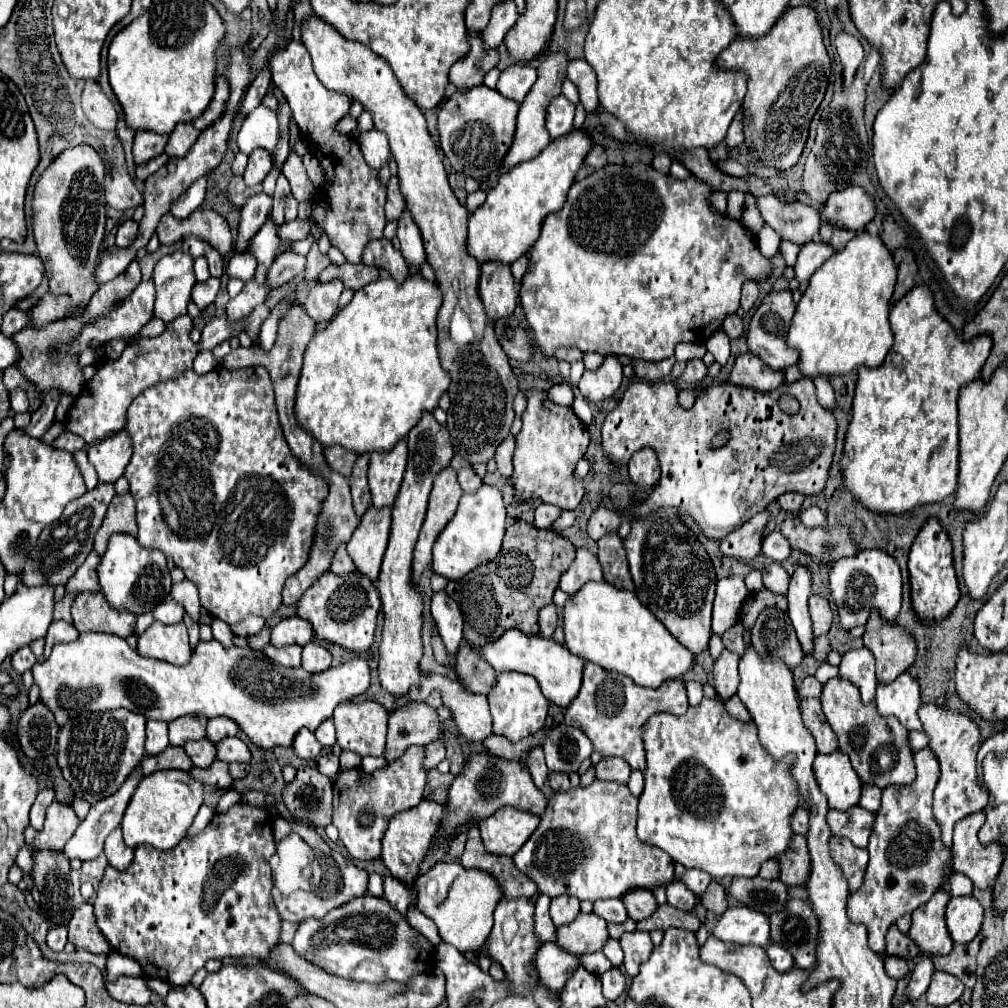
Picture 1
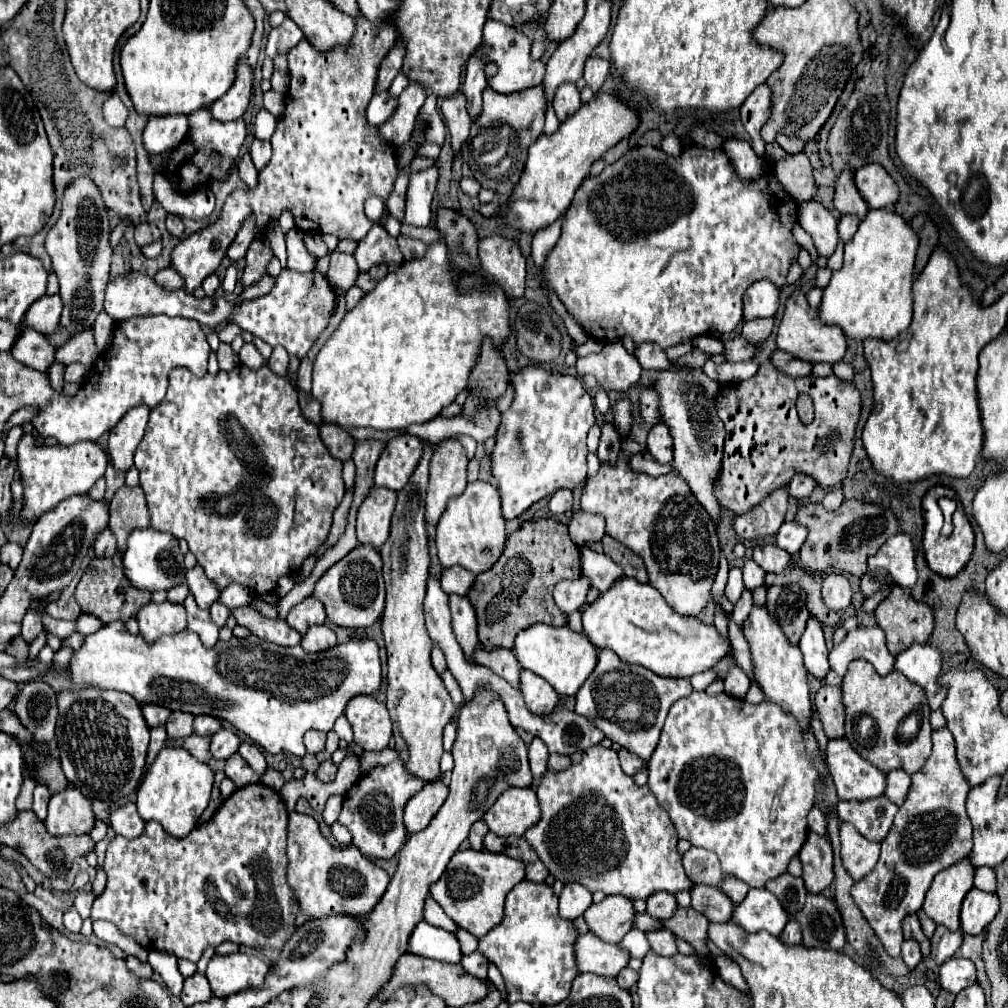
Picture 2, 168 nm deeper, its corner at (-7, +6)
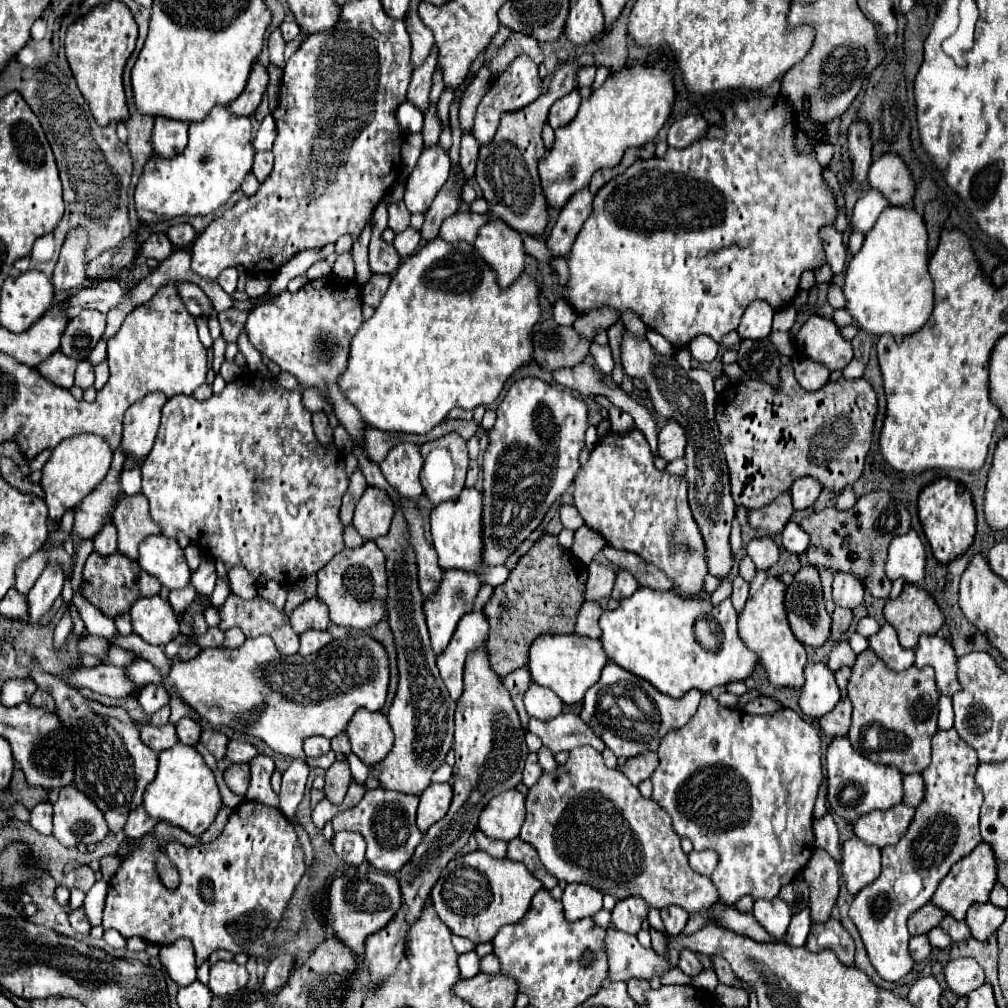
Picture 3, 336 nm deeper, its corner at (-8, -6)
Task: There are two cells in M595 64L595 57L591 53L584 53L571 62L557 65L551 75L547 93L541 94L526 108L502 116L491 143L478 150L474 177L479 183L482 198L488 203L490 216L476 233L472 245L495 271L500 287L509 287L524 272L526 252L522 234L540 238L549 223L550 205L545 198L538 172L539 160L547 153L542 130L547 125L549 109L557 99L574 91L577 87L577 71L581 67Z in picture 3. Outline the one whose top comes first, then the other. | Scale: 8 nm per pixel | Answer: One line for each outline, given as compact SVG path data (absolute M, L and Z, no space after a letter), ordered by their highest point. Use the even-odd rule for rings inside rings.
M584 53L571 62L557 65L551 75L547 93L541 94L526 108L502 116L491 143L478 150L474 177L479 183L482 198L488 203L488 214L505 221L519 234L540 238L545 233L550 219L550 205L545 198L538 172L539 160L547 153L542 139L542 130L547 125L549 109L557 99L574 91L577 87L577 71L581 67L595 64L595 57L591 53Z
M489 216L472 245L495 271L500 287L509 287L524 272L526 252L522 234L505 221Z

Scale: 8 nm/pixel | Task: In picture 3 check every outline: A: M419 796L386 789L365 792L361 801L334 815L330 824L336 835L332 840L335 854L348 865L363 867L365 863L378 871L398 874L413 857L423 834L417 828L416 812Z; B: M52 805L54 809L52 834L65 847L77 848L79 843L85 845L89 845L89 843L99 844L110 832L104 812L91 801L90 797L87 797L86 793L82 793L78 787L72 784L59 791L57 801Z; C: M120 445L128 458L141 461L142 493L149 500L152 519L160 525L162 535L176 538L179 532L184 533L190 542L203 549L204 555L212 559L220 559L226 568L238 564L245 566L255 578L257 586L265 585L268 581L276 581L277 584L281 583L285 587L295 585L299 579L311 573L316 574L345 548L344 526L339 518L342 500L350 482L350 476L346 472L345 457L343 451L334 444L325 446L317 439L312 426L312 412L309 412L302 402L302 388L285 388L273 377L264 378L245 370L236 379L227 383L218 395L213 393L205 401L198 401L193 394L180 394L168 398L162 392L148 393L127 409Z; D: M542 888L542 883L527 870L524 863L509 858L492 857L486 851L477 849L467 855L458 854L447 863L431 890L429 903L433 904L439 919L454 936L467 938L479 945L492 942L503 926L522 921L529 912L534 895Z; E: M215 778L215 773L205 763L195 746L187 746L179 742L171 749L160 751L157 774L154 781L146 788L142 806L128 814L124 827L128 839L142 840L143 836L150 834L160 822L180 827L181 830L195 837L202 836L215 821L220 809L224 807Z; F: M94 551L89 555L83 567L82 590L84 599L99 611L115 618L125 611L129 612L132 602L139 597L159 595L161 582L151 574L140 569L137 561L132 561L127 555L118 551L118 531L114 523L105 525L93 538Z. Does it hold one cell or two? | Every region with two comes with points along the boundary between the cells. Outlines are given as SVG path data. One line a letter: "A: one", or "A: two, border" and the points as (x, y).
A: two, border (336, 832), (338, 830), (353, 830), (357, 832), (364, 840), (364, 858), (366, 862)
B: one
C: two, border (168, 398), (159, 413), (159, 426), (152, 447), (141, 461)
D: one
E: two, border (142, 806), (150, 815), (159, 822)
F: two, border (94, 551), (96, 550), (103, 555), (109, 555), (115, 550), (117, 551)

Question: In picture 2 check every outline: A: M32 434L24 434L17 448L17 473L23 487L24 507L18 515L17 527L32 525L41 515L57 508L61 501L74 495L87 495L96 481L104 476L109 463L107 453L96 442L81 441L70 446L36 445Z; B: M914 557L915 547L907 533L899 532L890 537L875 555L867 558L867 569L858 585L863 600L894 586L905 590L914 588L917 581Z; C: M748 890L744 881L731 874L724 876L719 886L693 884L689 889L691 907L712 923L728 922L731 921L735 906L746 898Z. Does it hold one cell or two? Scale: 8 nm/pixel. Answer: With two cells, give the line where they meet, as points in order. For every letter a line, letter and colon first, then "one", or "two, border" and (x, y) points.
A: one
B: one
C: two, border (719, 886), (727, 896), (735, 905)

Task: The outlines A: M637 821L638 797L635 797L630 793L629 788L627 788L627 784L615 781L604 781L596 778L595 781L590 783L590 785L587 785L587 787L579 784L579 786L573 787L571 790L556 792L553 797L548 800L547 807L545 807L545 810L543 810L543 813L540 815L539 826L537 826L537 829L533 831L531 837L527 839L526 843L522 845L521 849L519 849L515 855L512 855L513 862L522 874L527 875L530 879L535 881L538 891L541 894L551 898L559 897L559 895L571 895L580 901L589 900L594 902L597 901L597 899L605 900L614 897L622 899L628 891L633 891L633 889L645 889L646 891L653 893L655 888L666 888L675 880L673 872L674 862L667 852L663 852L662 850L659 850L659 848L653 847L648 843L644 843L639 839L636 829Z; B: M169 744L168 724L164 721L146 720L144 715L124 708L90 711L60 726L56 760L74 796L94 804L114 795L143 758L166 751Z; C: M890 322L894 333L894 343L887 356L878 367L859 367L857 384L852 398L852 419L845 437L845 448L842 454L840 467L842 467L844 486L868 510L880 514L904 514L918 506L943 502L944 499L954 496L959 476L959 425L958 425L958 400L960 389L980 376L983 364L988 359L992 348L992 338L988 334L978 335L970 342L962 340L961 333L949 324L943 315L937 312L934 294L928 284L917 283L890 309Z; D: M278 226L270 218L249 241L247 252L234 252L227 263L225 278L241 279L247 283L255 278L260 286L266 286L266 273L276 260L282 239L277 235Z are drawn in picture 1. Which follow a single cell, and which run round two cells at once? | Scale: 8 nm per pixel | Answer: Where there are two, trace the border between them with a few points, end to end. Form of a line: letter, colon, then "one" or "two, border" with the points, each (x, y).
A: one
B: two, border (146, 720), (144, 741), (146, 755)
C: one
D: two, border (247, 252), (250, 252), (256, 259), (254, 277)

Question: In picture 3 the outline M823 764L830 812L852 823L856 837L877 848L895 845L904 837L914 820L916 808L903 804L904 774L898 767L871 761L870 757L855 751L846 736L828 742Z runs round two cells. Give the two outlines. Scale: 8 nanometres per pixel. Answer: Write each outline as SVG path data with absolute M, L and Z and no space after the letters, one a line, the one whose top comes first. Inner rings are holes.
M835 737L828 742L828 746L823 752L824 774L827 778L827 800L831 808L832 814L839 815L849 823L857 822L860 817L867 816L875 810L885 811L891 807L896 807L903 802L904 798L904 782L901 770L894 765L879 764L879 762L871 761L870 757L866 757L853 749L848 737Z
M900 803L885 811L875 810L853 823L855 836L877 848L895 845L910 829L916 808Z

